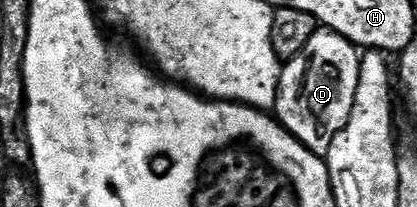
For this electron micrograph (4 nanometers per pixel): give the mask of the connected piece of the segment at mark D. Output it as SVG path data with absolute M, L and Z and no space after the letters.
M321 27L309 38L298 55L287 61L281 69L279 94L276 97L274 111L277 121L315 155L327 157L334 136L346 126L346 122L350 118L354 98L357 96L360 59L361 55L357 47L353 46L347 38L329 30L328 27Z

